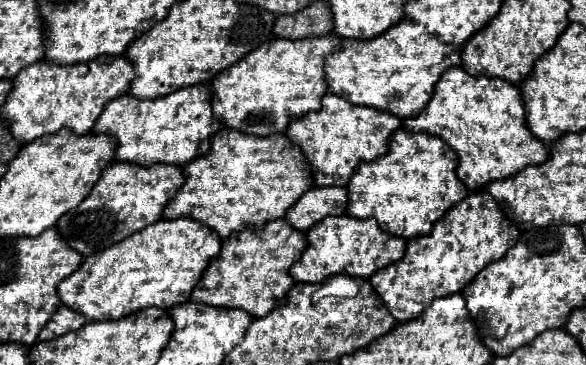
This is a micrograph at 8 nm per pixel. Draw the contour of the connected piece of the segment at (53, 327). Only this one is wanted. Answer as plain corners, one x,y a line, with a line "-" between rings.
60,305
60,309
54,313
54,317
46,323
46,327
40,331
40,341
50,341
54,337
60,337
64,333
76,331
86,323
82,313
76,313
74,309
68,309
66,305

